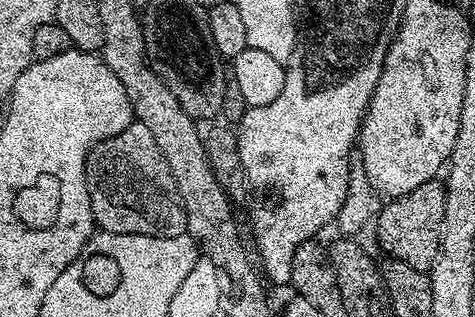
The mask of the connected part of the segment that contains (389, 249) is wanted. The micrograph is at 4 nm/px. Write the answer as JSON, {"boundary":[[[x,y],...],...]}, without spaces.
{"boundary":[[[440,180],[418,184],[414,192],[406,192],[399,198],[385,201],[374,219],[376,238],[385,250],[383,253],[410,264],[410,268],[425,272],[431,270],[440,251],[442,216],[446,216],[446,191],[444,182]]]}

